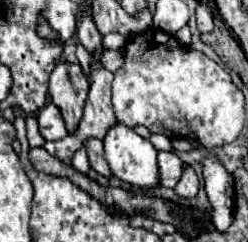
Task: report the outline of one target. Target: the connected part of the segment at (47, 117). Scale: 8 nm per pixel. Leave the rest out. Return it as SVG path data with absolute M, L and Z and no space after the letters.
M41 108L37 114L39 132L45 140L61 140L65 136L65 124L59 108Z

